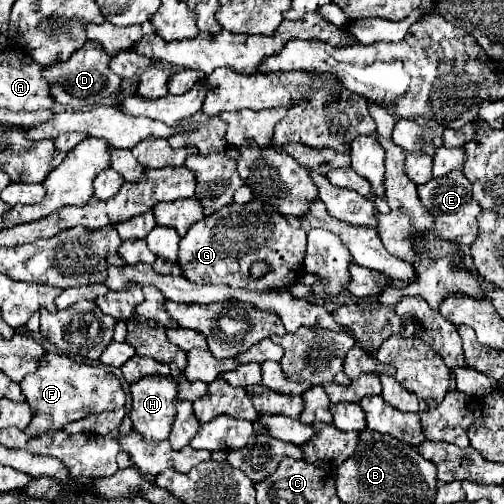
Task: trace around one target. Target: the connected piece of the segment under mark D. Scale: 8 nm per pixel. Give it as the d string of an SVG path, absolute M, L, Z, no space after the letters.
M86 40L86 44L78 48L78 52L74 52L66 62L46 66L42 76L50 82L50 96L54 102L72 110L94 108L120 88L120 78L110 70L110 54L94 40Z

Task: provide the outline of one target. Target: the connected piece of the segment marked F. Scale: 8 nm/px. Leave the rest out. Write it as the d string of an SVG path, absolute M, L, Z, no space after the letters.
M46 354L34 374L28 374L22 382L22 394L32 408L32 422L24 430L26 436L40 436L50 430L62 430L66 424L100 414L106 410L122 408L126 402L120 380L106 366L90 366L70 360L62 354Z

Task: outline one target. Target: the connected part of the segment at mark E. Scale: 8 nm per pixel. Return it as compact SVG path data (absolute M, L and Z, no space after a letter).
M450 172L442 178L432 178L426 184L418 186L418 198L426 206L428 214L434 218L432 236L456 242L458 246L470 246L478 236L476 216L480 214L480 204L472 198L472 184L466 180L464 172Z

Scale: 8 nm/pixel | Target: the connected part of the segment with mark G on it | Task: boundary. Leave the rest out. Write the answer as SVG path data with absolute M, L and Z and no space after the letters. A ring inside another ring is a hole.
M232 202L226 208L220 208L218 212L192 224L192 228L180 240L178 264L182 276L196 284L228 284L232 288L266 292L294 284L302 274L304 254L306 232L298 222L282 216L272 208L266 208L260 202ZM254 262L268 264L268 272L262 278L250 276Z

